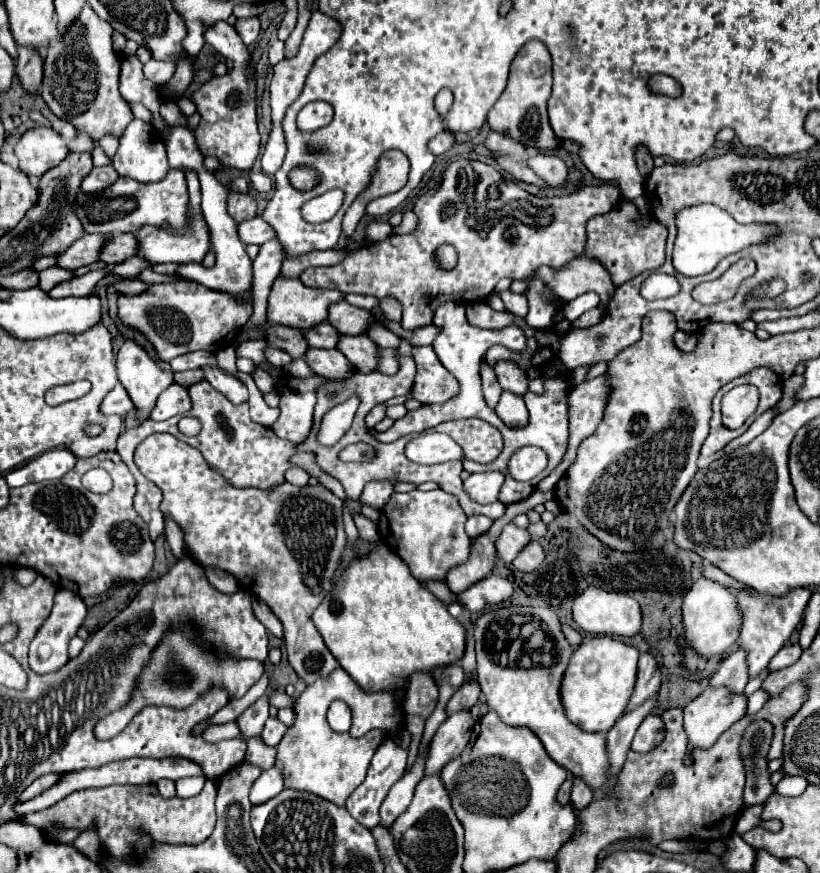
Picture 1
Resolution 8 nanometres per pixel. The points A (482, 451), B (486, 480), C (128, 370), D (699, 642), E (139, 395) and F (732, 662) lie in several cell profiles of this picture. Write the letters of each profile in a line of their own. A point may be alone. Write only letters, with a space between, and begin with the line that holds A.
A
B
C E
D
F

